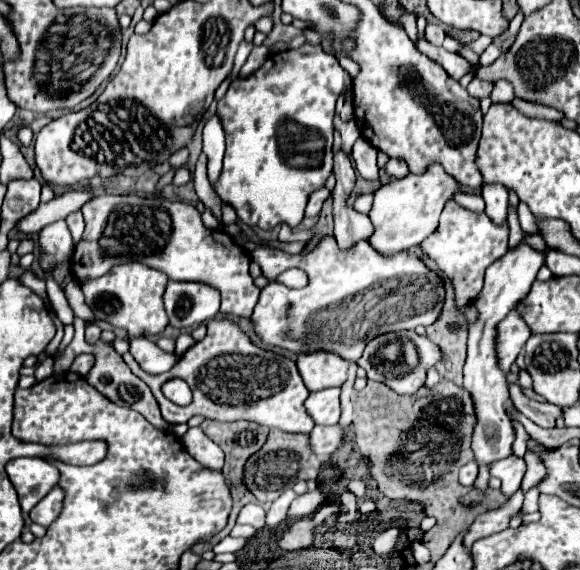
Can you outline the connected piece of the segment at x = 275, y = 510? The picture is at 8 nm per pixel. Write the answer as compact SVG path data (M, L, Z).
M286 492L286 494L282 494L280 498L276 498L276 500L272 502L272 506L270 506L268 514L266 514L266 524L268 524L268 528L276 528L276 526L286 518L288 508L290 508L290 502L292 502L296 496L298 496L296 492Z

